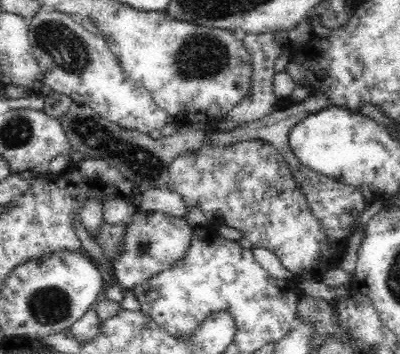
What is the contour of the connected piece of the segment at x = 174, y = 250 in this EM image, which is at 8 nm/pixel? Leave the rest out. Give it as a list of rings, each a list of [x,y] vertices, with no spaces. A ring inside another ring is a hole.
[[[136,209],[132,216],[123,235],[123,255],[115,263],[114,281],[126,290],[136,288],[153,274],[176,264],[189,249],[193,233],[193,228],[180,217],[141,209]]]

